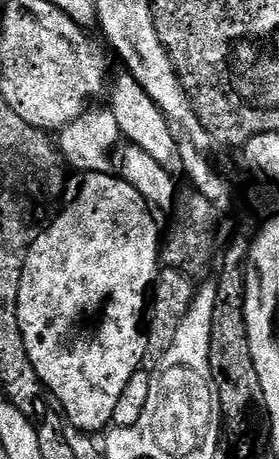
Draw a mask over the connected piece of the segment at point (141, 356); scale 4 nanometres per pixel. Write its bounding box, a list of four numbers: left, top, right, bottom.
[16,171,158,433]

